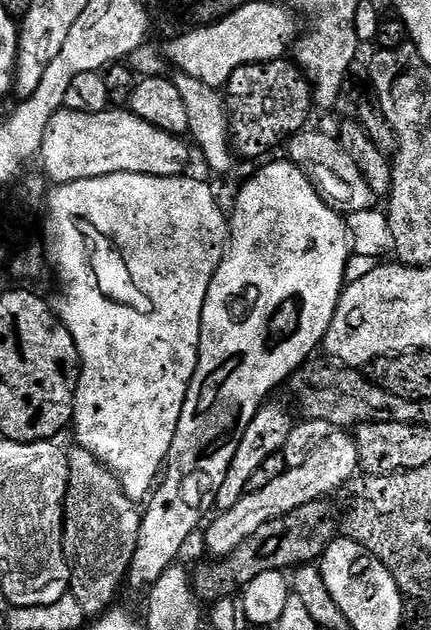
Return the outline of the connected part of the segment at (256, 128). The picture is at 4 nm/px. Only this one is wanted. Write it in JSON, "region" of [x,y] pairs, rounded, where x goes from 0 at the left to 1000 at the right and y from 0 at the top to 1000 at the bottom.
{"region":[[[668,94],[615,97],[601,103],[564,103],[534,119],[517,149],[520,170],[529,175],[529,216],[538,225],[538,241],[550,251],[603,249],[622,243],[631,230],[666,225],[680,211],[698,210],[715,192],[715,171],[726,171],[724,138],[715,133],[696,105]]]}

